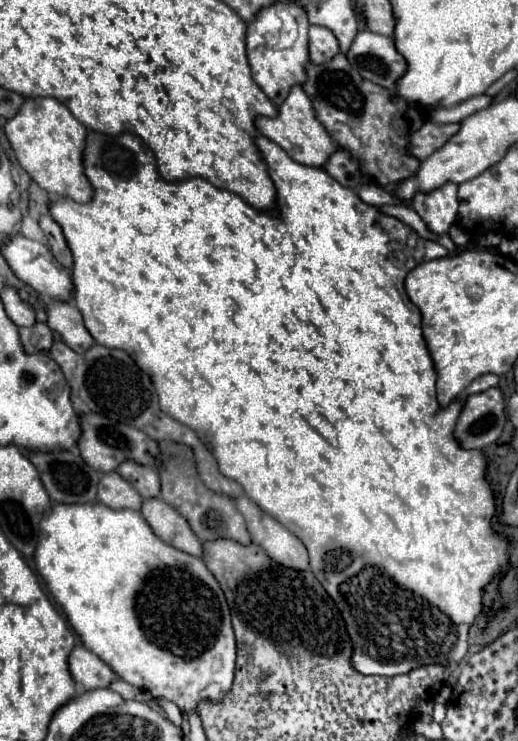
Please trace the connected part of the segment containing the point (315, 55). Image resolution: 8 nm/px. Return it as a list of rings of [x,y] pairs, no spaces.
[[[310,25],[308,31],[308,55],[312,63],[324,63],[330,61],[336,53],[340,53],[338,41],[330,29]]]

